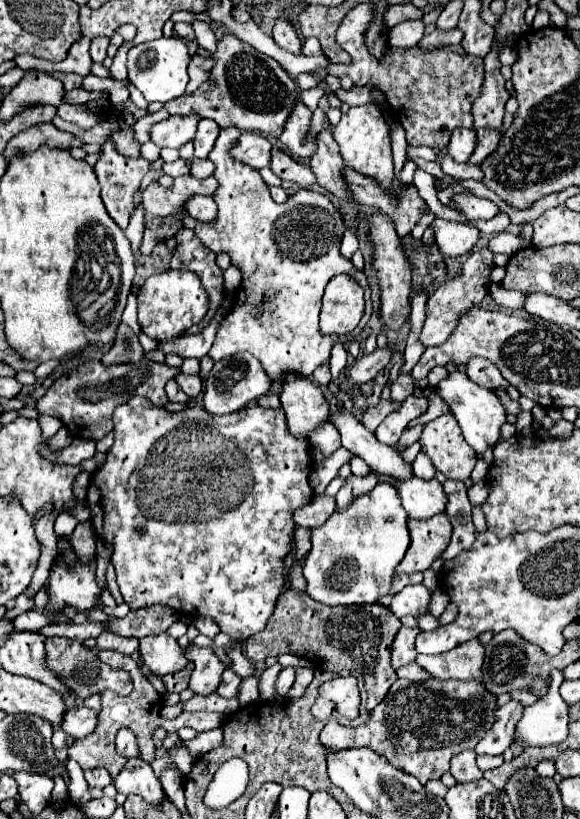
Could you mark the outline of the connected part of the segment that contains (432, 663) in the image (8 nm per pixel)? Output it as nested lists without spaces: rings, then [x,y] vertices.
[[[468,640],[454,650],[442,652],[440,656],[418,654],[416,664],[428,670],[434,678],[480,678],[480,668],[484,662],[484,646],[476,640]]]

